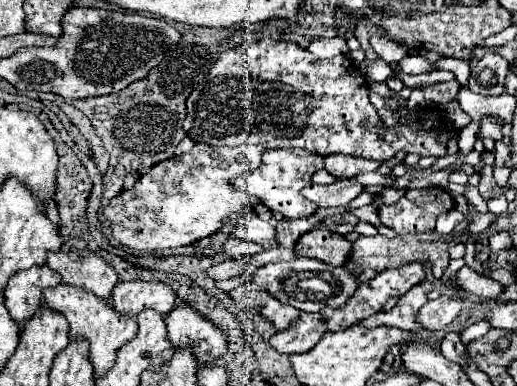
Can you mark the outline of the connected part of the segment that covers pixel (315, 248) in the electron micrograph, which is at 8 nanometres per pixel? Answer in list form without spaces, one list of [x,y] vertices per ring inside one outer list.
[[[315,228],[303,234],[295,250],[299,256],[317,258],[329,262],[331,266],[345,266],[347,258],[351,258],[351,242],[345,236],[323,228]]]

